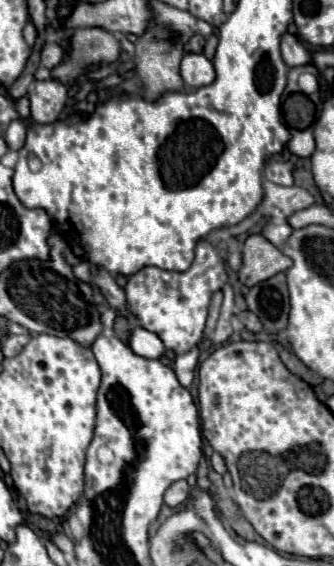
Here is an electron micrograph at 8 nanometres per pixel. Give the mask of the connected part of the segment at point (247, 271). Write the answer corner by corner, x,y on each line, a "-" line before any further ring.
253,234
243,244
243,264
239,270
239,280
245,286
255,286
277,272
285,272
291,260
261,234

